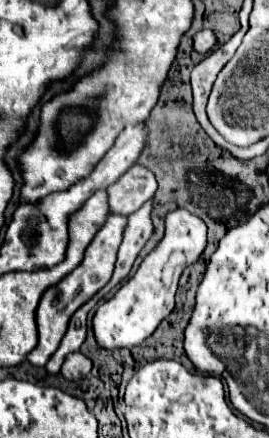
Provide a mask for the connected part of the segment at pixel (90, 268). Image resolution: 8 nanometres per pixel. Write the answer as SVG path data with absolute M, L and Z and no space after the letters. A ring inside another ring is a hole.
M111 214L107 218L107 222L103 224L103 228L97 232L97 236L91 240L91 244L87 246L85 250L85 258L83 262L69 274L65 276L65 280L61 280L59 284L51 286L41 302L39 302L39 308L37 308L37 330L39 330L39 344L37 348L27 356L27 360L33 364L33 366L45 366L47 360L51 358L51 354L59 348L59 342L61 338L65 336L67 332L67 326L69 326L69 318L73 316L73 312L77 308L81 308L91 296L95 296L111 278L113 274L113 266L115 266L115 260L117 260L117 250L119 250L119 244L121 244L121 238L123 238L123 232L125 232L125 226L127 226L127 216L123 214Z

